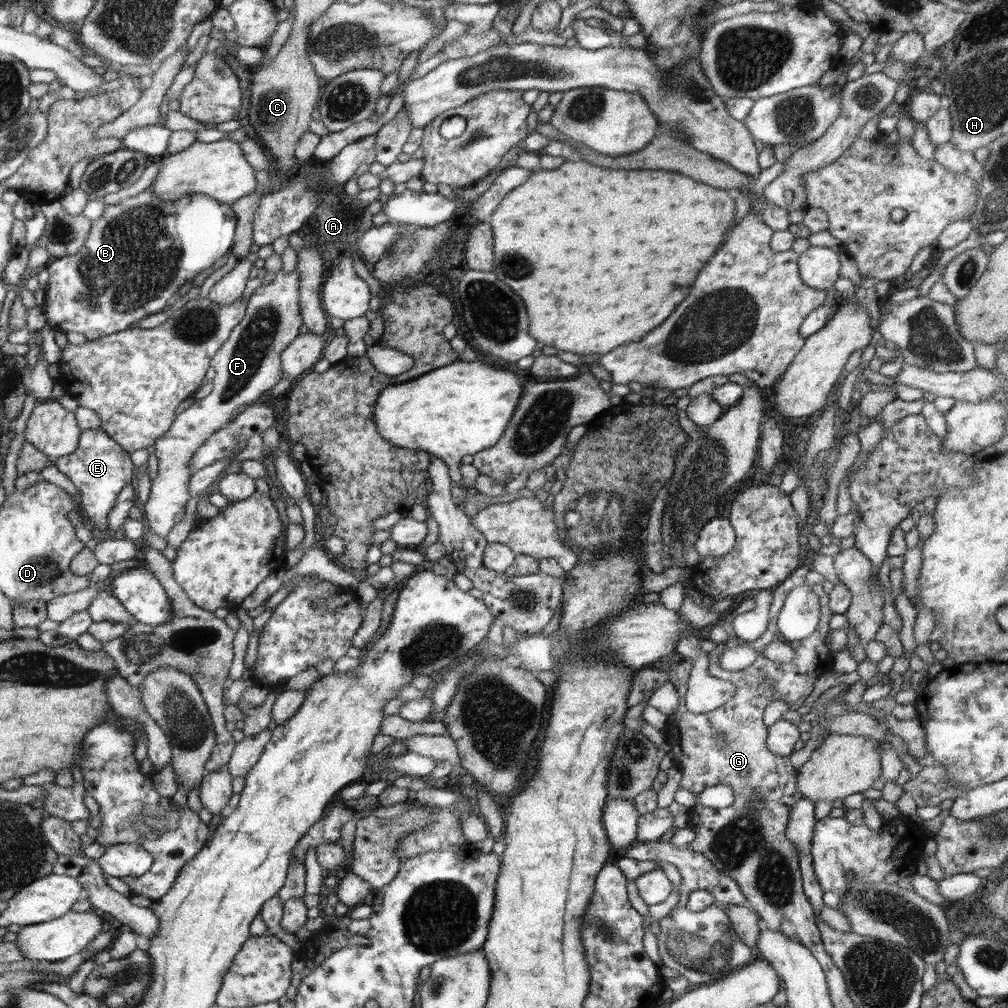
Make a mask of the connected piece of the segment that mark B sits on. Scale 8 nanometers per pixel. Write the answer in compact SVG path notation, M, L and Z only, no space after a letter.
M147 188L116 205L105 205L100 219L93 221L86 243L77 254L51 259L44 267L50 274L46 304L42 307L46 322L54 329L84 334L87 340L131 329L149 315L166 310L176 290L210 268L220 256L228 254L234 244L234 226L238 220L230 204L204 194L188 194L178 200L160 200Z

